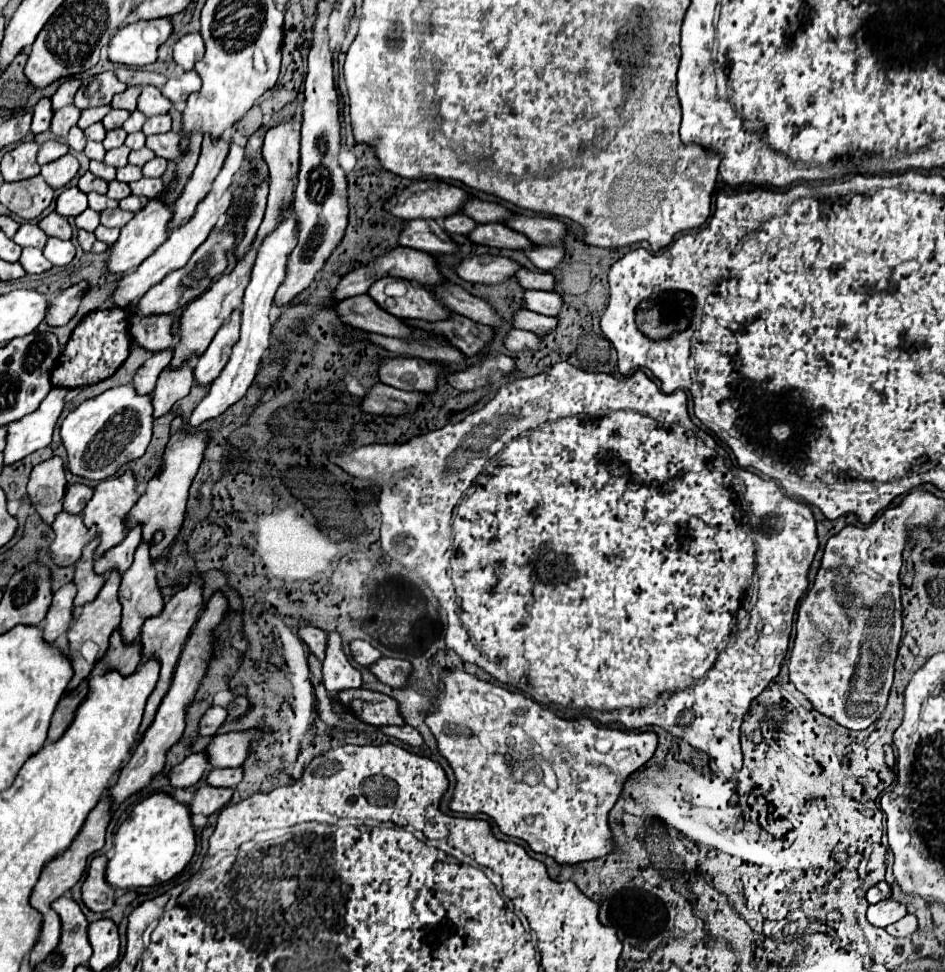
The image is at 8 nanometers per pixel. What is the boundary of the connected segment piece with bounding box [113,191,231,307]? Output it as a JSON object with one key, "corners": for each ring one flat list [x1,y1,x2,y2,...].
{"corners":[[225,191,223,195,207,195,195,209,191,221,187,221,185,225,181,225,179,229,173,229,169,239,151,255,147,257,147,261,143,261,143,265,139,265,139,269,135,269,133,273,127,273,121,281,117,291,113,293,115,297,115,305,117,307,127,307,127,305,135,305,135,301,139,301,139,297,143,297,143,293,147,293,147,289,151,289,155,283,159,283,167,273,171,273,173,269,179,269,187,263,187,259,191,257,191,253,207,239,207,235,211,233,211,229,215,227,217,219,229,209,231,205,231,193]]}

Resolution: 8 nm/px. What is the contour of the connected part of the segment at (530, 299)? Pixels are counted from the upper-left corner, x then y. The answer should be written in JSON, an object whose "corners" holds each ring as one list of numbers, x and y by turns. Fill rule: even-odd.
{"corners":[[527,291,525,307,537,313,555,317,563,309,563,297,557,291]]}

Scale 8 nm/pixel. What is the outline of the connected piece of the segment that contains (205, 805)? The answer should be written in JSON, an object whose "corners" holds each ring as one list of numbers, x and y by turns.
{"corners":[[203,785,193,801,191,801,191,813,203,813,203,815,211,815,211,813,217,813,221,811,229,801,231,801,231,795,233,795,233,789,227,789,227,787,211,787,211,785]]}

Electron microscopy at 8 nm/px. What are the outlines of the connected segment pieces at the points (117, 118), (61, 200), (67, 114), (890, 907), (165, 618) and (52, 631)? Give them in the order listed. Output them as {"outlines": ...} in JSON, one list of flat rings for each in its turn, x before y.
{"outlines":[[[111,109,111,111,103,117,103,125,105,125,107,131,109,131,109,129,117,129,117,127,121,127,121,125,127,121,129,115,131,115,131,113,127,113,125,109]],[[69,187,57,197,57,213,63,217,77,217,85,209,87,209,87,195,83,195,77,187]],[[67,105,59,111,55,111,55,117,51,121,51,131,57,135,57,137,65,137,69,133,69,129,73,125,77,125,81,117,81,111,75,107,75,105]],[[895,899,879,901,875,905,869,905,869,909,867,909,867,919,875,927,887,927,887,925,899,921,905,915,907,915,905,905,903,903,897,903]],[[191,573,191,581,187,583,187,587,183,587,181,591,177,591,167,603,165,603,165,609,161,611,161,615,157,617,151,617,145,621,143,629,141,629,141,645,143,645,143,659,147,657,157,657,161,661,161,675,159,675,159,681,157,681,157,687,155,691,151,693,151,697,147,699,147,707,145,707,145,715,143,715,143,723,141,723,141,733,151,725,153,721,153,715,163,699,163,695,169,691,169,685,171,685,171,679,173,679,173,671,177,667,177,661,179,661,179,655,183,651,183,645,193,629,193,625,197,623,197,617,199,617,199,611,203,609,203,577,201,575,195,575]],[[63,585,53,595,53,603,49,607,47,617,41,621,43,627,43,637,45,641,55,641,61,633,65,633,71,627,73,621,73,601,75,601,75,585]]]}

